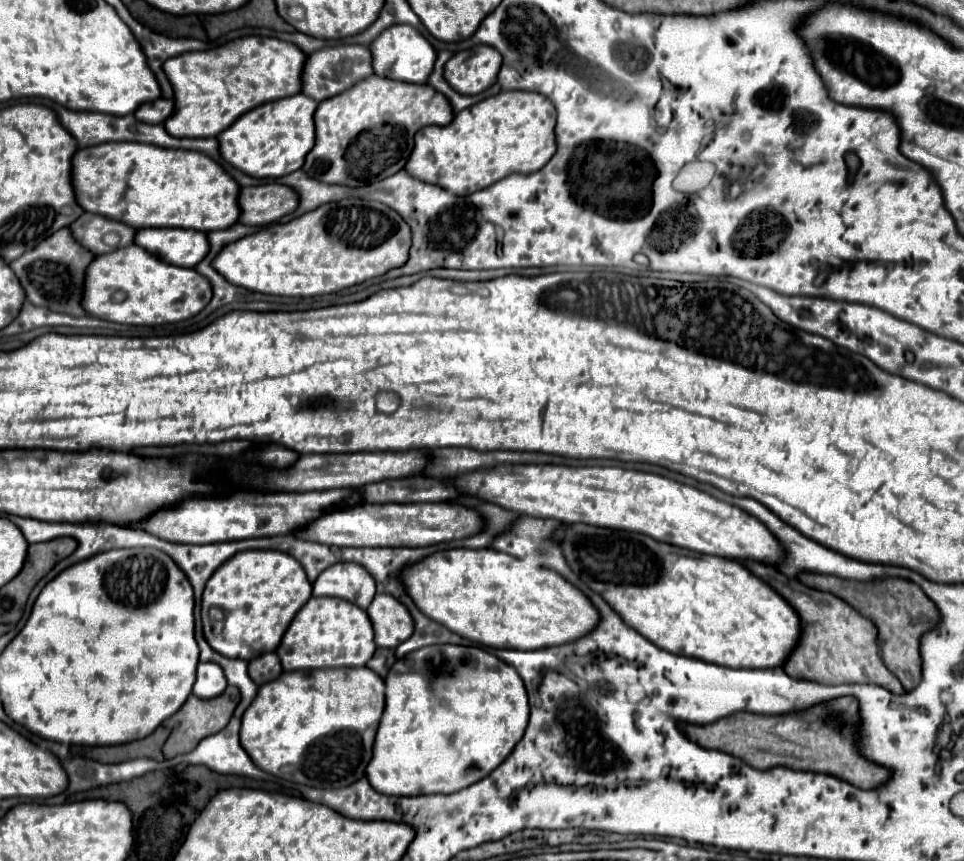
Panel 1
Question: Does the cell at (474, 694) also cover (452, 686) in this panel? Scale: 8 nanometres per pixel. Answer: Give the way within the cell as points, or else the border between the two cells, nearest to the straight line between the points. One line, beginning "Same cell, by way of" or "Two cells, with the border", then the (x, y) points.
Same cell, by way of (461, 701)

